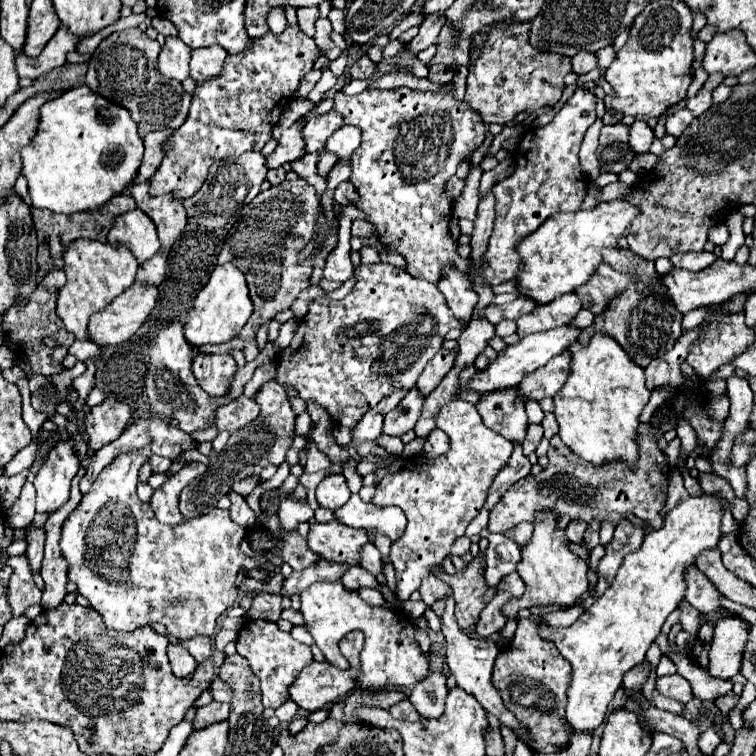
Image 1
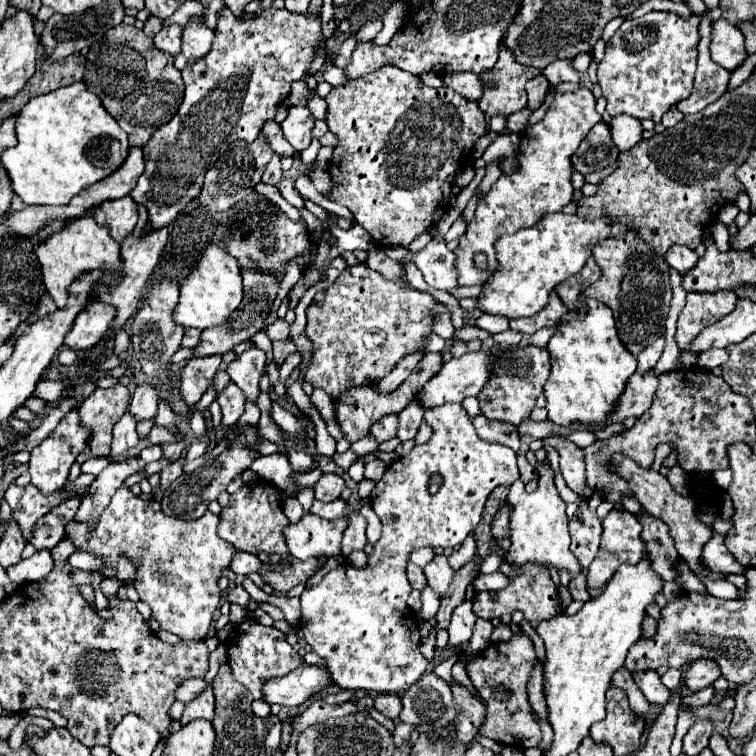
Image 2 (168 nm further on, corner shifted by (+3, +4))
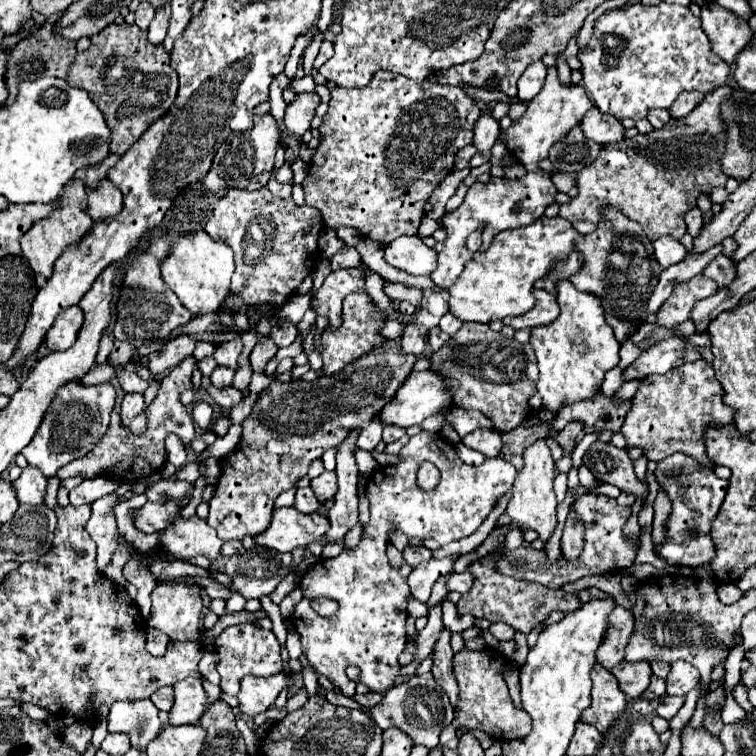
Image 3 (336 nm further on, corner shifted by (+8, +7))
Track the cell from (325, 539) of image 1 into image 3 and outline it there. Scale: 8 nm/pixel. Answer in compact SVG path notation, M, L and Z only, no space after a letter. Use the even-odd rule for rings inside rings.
M279 507L273 511L273 519L265 533L253 537L261 547L275 551L293 551L295 547L307 547L309 543L321 539L329 529L325 515L299 513L295 507Z

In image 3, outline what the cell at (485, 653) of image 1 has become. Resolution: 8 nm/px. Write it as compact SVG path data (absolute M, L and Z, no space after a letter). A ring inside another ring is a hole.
M407 545L407 547L403 549L403 559L405 559L411 567L415 567L415 565L419 565L419 563L429 561L429 559L431 559L431 551L425 549L423 545Z

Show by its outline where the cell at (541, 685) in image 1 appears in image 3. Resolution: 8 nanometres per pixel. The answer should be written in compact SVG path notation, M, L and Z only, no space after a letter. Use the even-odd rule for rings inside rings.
M461 649L453 655L453 675L459 685L459 701L455 707L455 719L451 721L453 729L467 727L469 731L479 729L487 735L491 735L497 741L509 741L509 739L521 739L531 729L531 717L517 709L507 693L507 683L503 679L503 671L507 667L505 657L493 653L491 649L483 651L469 651Z

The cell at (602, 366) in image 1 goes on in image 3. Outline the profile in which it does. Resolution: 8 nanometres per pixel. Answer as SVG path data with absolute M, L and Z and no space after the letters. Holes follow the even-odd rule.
M569 279L557 281L555 301L561 309L557 321L533 327L529 339L539 365L537 391L543 397L543 405L553 413L563 405L583 401L599 393L603 375L619 363L621 349L621 343L617 343L613 329L605 321L601 301L597 301L593 293L577 291Z

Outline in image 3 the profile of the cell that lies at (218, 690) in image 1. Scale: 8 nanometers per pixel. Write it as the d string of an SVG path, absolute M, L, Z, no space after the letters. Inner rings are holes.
M161 687L161 689L157 689L157 693L153 693L151 701L153 701L153 705L159 711L169 711L173 707L173 687Z

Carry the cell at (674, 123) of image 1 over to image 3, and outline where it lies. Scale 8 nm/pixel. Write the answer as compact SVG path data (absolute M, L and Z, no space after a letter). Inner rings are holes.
M653 109L653 111L649 111L649 117L647 117L647 121L653 125L653 129L661 129L663 125L667 125L669 123L669 111L667 109Z

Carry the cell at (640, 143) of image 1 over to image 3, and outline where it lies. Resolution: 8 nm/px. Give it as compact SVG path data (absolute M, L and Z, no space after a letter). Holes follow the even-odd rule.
M597 107L589 109L589 113L585 113L585 117L581 119L581 131L585 133L585 137L597 141L599 145L605 143L615 143L621 141L625 135L625 129L621 127L621 123L615 117L603 115L597 111Z

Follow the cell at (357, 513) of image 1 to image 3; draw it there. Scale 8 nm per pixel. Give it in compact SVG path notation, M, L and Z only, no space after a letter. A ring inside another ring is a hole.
M305 487L305 489L297 489L295 493L295 505L293 505L297 511L301 513L315 513L319 511L321 503L315 499L311 487Z

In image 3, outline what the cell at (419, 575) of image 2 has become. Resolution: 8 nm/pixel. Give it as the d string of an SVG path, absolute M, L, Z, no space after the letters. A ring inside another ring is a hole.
M389 543L389 549L387 549L387 557L389 557L389 563L395 571L399 571L403 577L409 577L409 573L413 571L405 561L403 561L403 555L399 549L395 549L391 543Z

